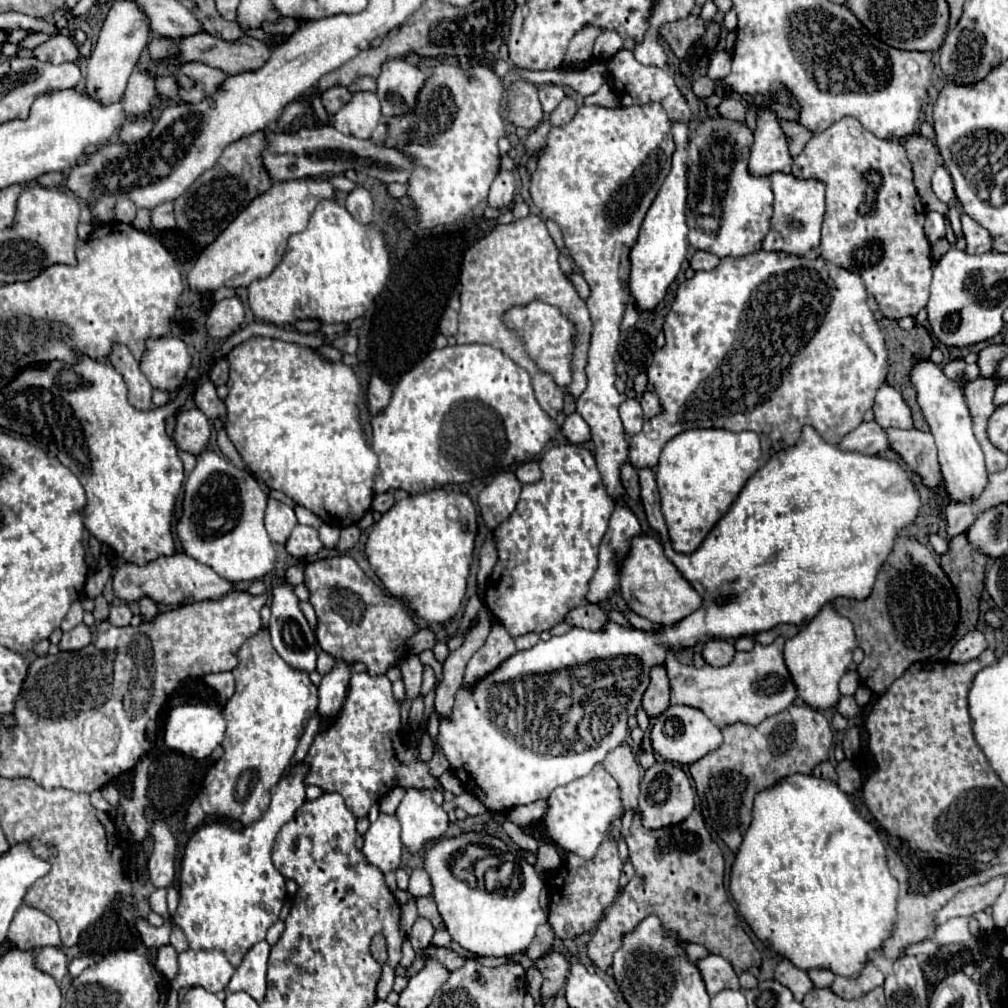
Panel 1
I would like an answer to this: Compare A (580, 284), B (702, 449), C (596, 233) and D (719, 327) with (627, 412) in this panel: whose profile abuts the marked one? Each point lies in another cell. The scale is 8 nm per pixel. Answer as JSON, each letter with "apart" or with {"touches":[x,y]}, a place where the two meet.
{"A":"apart","B":"apart","C":{"touches":[620,418]},"D":{"touches":[637,432]}}

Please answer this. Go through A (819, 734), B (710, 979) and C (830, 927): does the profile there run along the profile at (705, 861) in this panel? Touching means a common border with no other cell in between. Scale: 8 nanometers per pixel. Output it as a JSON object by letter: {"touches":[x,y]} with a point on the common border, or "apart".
{"A":{"touches":[704,819]},"B":{"touches":[726,960]},"C":{"touches":[734,904]}}

